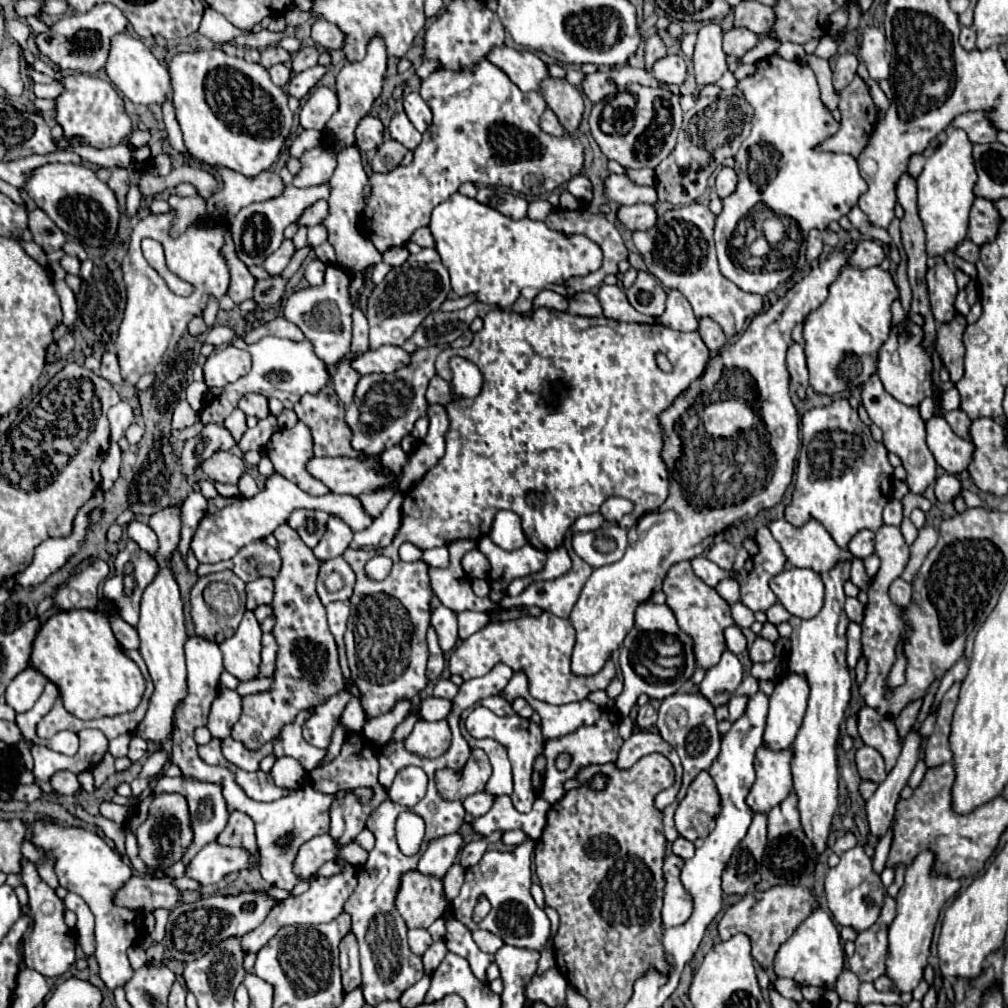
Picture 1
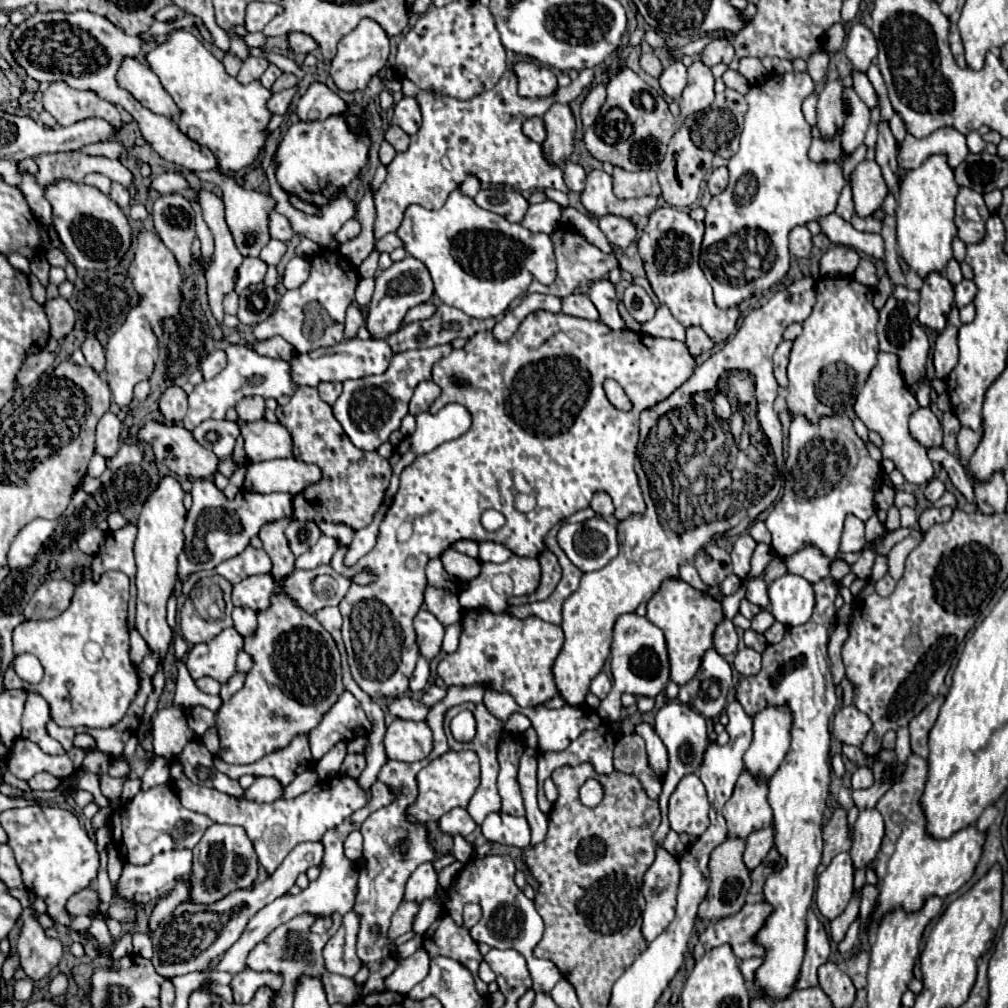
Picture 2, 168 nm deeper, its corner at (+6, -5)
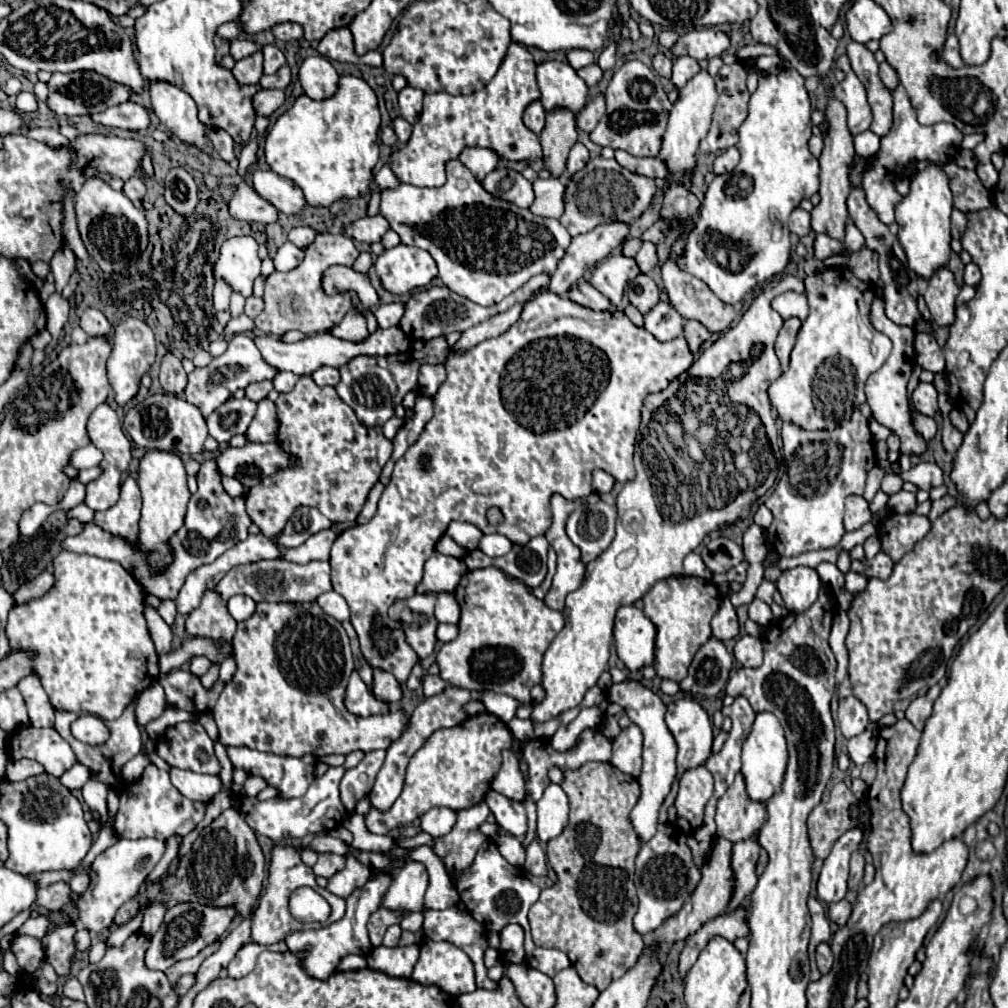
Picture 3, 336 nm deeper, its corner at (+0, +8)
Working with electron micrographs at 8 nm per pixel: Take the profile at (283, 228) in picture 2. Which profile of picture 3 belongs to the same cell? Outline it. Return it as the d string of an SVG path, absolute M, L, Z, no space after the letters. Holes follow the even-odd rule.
M239 183L237 193L229 203L229 213L235 219L259 221L259 223L275 223L279 215L279 211L269 201L265 201L245 183Z

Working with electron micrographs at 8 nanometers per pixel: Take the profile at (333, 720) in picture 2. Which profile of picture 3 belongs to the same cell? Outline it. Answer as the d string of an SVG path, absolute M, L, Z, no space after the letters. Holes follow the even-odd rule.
M353 671L349 685L347 685L347 693L345 693L345 707L359 717L369 717L369 715L377 715L377 713L389 713L389 705L385 701L375 699L365 683L361 681L359 673Z

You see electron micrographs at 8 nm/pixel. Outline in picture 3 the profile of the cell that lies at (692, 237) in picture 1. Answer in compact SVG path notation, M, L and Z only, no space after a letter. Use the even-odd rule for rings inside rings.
M679 219L675 229L679 231L677 239L673 241L671 245L671 255L667 261L661 263L661 275L663 275L663 285L667 289L667 295L669 295L669 301L671 305L685 317L685 319L697 319L701 321L711 333L723 333L725 329L729 329L733 317L735 317L735 307L729 305L729 303L723 303L711 289L707 283L703 283L701 279L693 277L691 273L683 271L677 263L677 259L685 253L685 243L687 243L687 235L695 229L695 221L691 219Z

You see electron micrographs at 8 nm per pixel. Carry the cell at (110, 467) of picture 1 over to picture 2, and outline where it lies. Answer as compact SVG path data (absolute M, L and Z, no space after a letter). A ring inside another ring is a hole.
M93 454L93 458L89 460L89 466L87 466L87 476L99 478L103 472L105 472L105 458L99 454Z

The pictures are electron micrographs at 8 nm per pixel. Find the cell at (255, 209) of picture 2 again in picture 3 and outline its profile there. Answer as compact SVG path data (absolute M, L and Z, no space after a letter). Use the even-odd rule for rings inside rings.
M213 129L211 133L209 133L209 139L211 139L211 147L213 147L213 151L223 159L223 161L233 161L235 157L235 153L233 153L233 139L225 133L225 131L221 131L221 129Z

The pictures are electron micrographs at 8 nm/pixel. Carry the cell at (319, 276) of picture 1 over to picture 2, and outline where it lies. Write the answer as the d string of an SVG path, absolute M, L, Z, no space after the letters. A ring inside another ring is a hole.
M291 258L285 266L285 272L283 272L283 286L287 290L293 290L293 288L299 288L309 276L309 260L307 258Z

